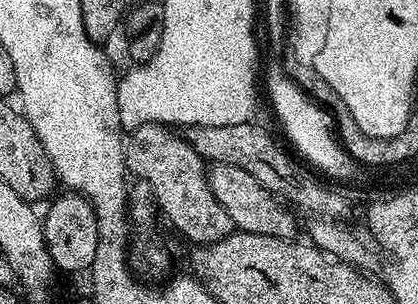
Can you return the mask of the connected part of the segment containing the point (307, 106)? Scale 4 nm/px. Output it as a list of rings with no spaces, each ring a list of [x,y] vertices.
[[[270,63],[267,70],[269,73],[264,73],[263,84],[269,87],[269,100],[273,103],[273,108],[277,111],[277,116],[281,119],[281,128],[285,131],[285,136],[291,143],[297,147],[296,155],[310,169],[316,170],[322,177],[328,178],[330,181],[339,180],[339,182],[349,182],[349,172],[353,172],[353,155],[341,145],[341,141],[335,131],[335,125],[326,109],[322,108],[300,83],[296,84],[295,81],[289,80],[284,67],[275,66]]]

